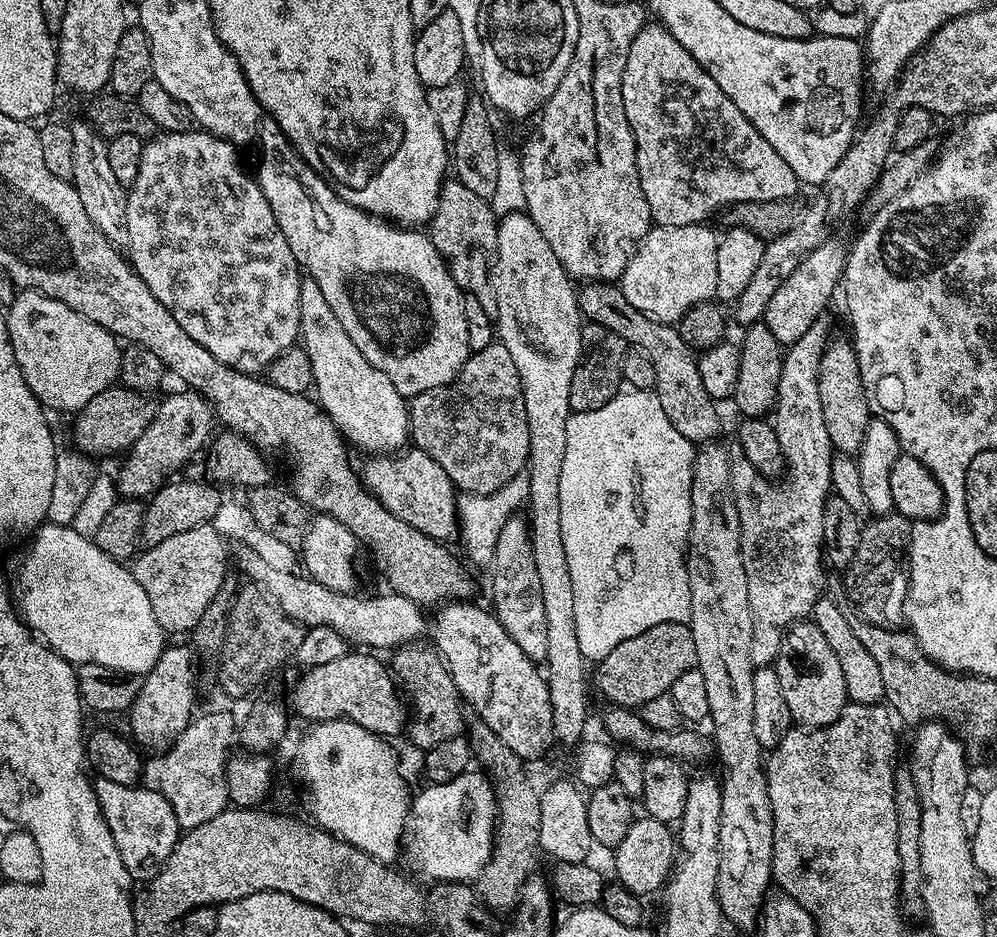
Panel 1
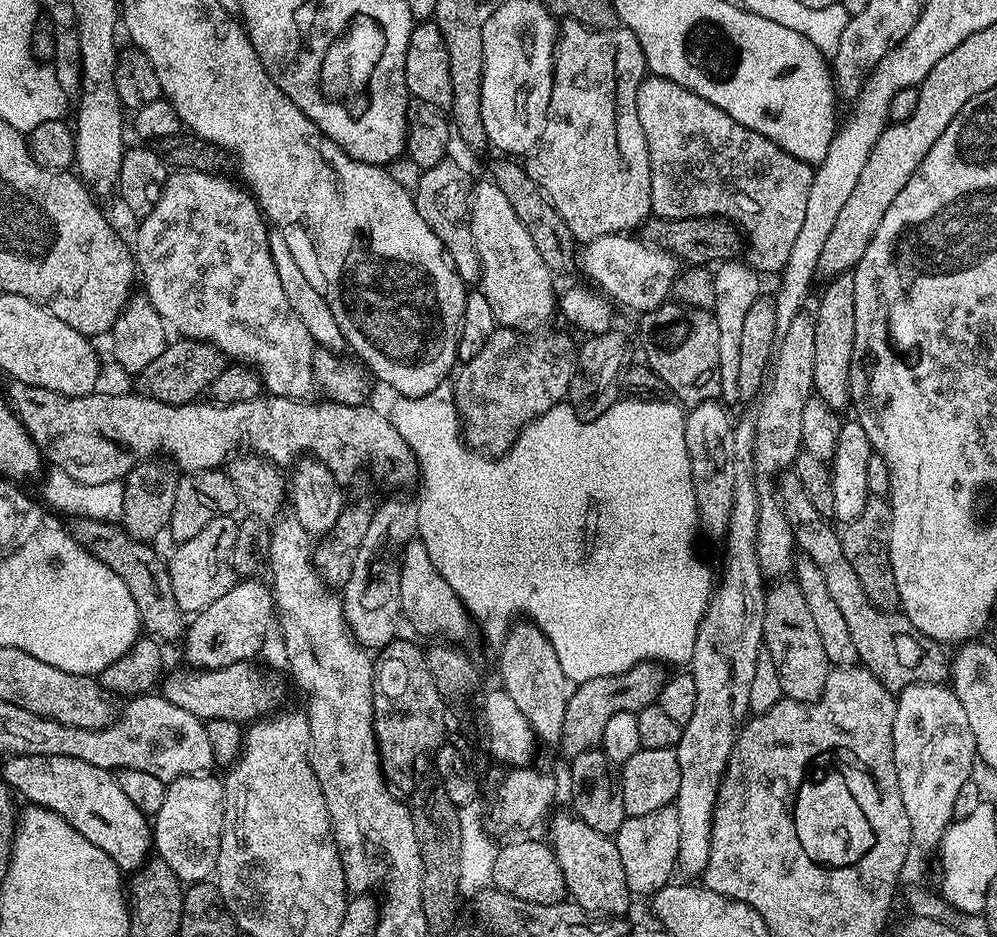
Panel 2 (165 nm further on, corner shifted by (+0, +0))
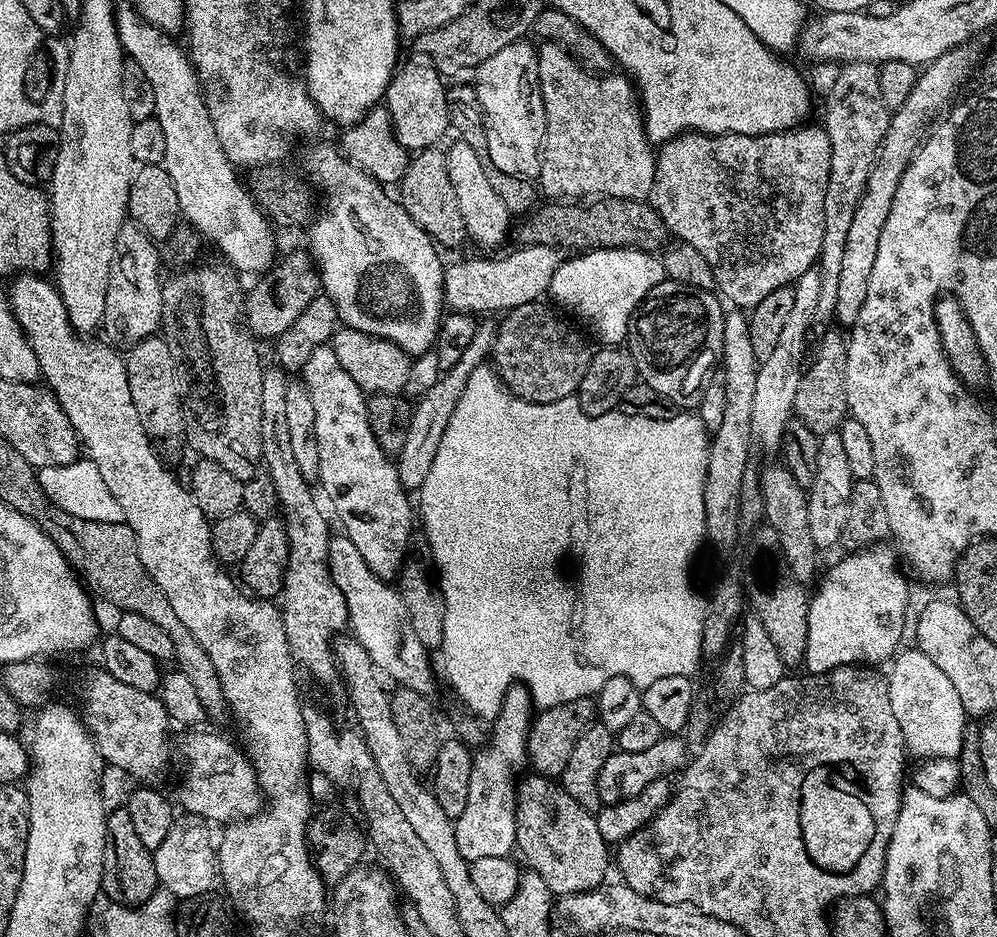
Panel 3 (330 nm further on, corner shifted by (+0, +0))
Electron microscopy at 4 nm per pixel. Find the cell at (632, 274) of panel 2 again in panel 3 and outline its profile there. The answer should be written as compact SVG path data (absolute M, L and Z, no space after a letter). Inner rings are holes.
M524 244L501 260L464 260L444 270L444 303L454 312L507 313L518 306L537 303L552 286L554 272L562 261L561 249L545 244Z

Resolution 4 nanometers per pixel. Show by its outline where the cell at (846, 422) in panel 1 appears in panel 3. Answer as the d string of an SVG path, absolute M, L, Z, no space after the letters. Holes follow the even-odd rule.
M961 46L923 65L914 82L914 90L910 90L906 102L902 102L902 106L898 106L891 113L888 129L868 175L866 190L858 202L858 210L854 210L854 219L850 222L850 231L842 257L842 271L838 273L838 296L834 298L832 311L835 322L844 326L858 322L858 314L866 303L866 289L870 286L870 270L874 270L874 258L878 256L878 238L882 238L882 226L886 226L890 206L894 206L894 194L898 194L898 182L902 182L902 174L916 156L930 125L957 99L956 91L971 74L974 68L974 56L969 50L969 47Z

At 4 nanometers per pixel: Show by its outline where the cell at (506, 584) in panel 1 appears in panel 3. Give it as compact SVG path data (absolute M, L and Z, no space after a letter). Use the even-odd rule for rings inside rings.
M520 682L511 684L496 719L491 721L490 742L475 749L470 770L470 799L466 802L466 810L462 810L455 821L458 849L469 862L480 858L507 857L516 848L516 775L529 767L528 732L532 729L533 719L534 701L527 687Z

